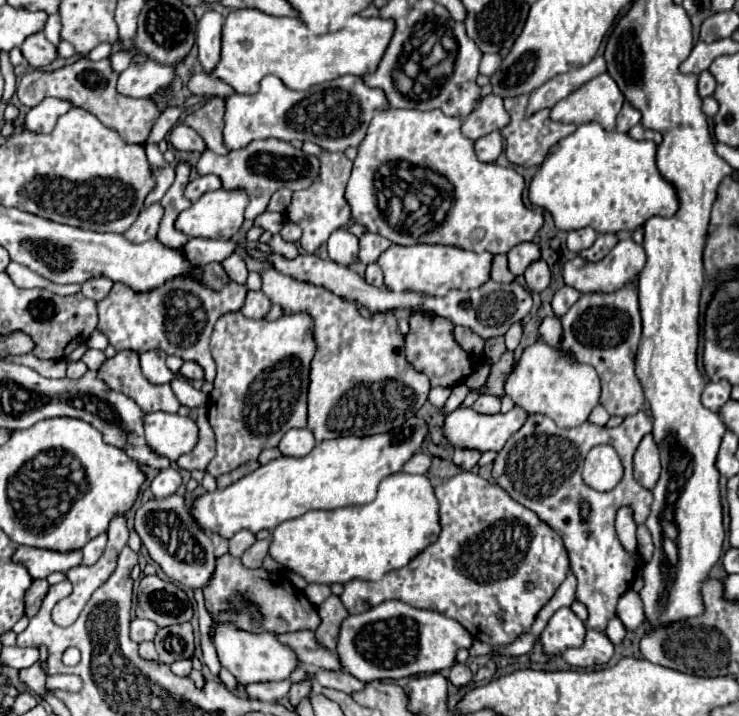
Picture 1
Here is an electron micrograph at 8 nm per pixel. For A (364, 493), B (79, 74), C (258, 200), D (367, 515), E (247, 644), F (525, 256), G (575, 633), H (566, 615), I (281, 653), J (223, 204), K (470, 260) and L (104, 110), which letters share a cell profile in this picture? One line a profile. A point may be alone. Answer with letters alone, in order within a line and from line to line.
A
B L
C
D
E I
F
G H
J
K

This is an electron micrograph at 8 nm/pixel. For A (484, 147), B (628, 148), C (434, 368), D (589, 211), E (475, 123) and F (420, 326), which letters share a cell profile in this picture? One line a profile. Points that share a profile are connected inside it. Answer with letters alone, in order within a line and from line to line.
A
B D
C F
E

